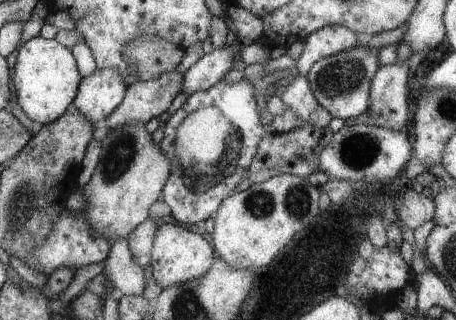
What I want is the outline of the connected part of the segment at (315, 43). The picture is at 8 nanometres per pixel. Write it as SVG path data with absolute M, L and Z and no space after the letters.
M325 26L303 38L304 50L296 62L299 74L306 76L315 62L360 46L363 38L345 26Z

